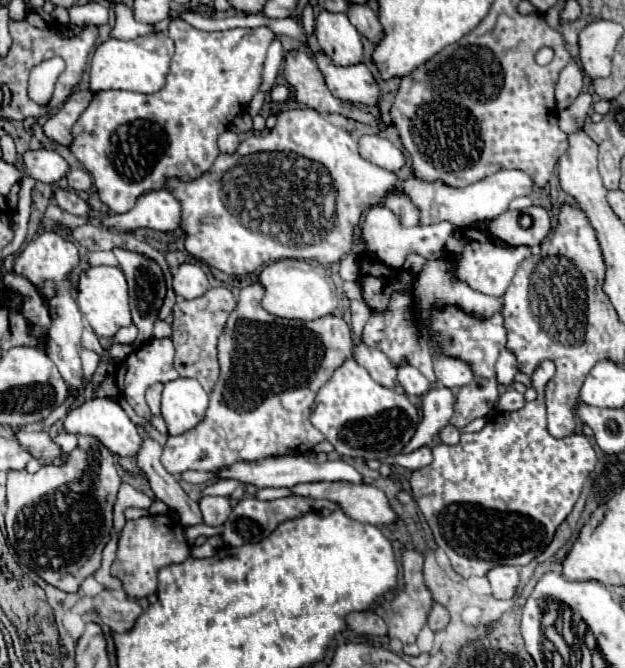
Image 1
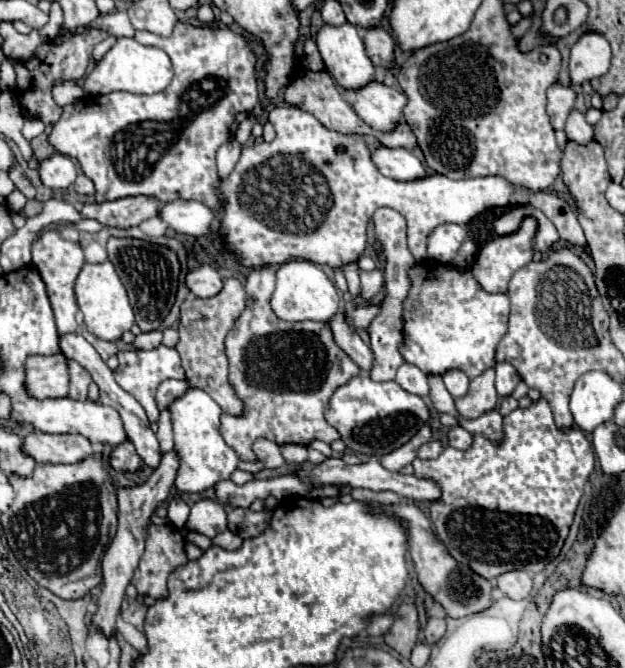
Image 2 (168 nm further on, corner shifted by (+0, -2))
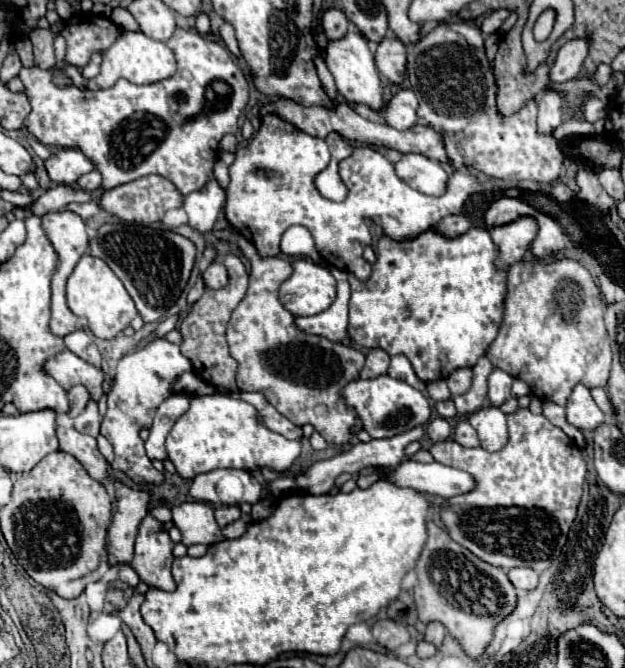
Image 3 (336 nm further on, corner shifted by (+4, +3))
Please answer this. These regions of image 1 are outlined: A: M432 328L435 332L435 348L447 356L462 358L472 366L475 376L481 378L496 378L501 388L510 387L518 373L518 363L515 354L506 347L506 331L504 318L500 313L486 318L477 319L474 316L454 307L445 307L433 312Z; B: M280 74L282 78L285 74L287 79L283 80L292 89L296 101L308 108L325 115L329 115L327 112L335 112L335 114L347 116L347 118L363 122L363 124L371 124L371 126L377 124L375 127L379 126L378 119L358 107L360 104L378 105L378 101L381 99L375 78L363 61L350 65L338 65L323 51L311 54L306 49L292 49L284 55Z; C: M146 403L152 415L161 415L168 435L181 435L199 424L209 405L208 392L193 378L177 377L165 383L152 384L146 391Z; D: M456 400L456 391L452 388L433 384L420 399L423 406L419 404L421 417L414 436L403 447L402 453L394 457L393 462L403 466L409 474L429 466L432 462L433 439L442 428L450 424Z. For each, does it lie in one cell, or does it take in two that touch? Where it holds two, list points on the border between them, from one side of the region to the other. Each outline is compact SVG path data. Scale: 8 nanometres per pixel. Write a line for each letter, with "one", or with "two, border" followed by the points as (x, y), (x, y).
A: two, border (506, 347), (497, 356), (494, 365), (496, 377)
B: two, border (312, 54), (311, 58), (322, 75), (326, 87), (339, 98), (357, 105)
C: two, border (163, 383), (159, 401), (160, 414)
D: two, border (431, 446), (427, 444), (413, 451), (402, 453)

